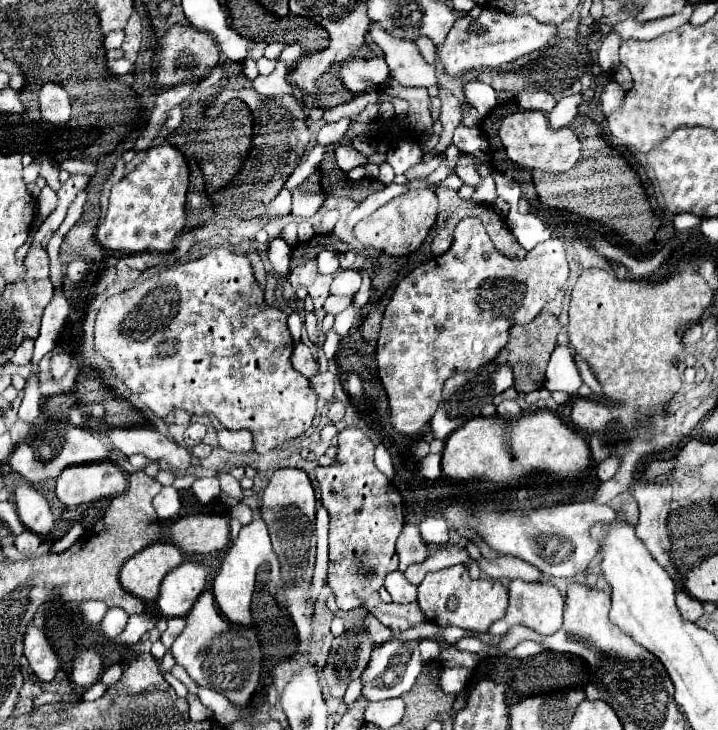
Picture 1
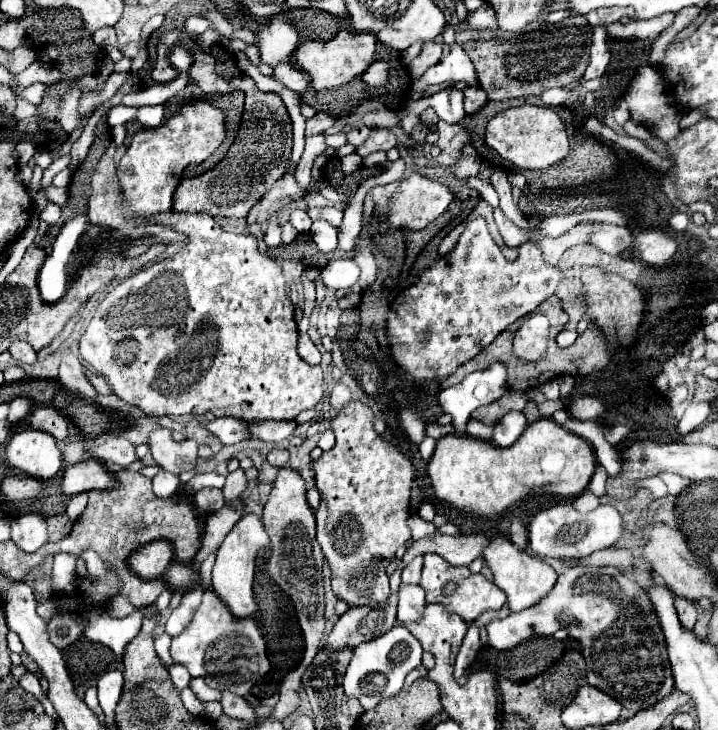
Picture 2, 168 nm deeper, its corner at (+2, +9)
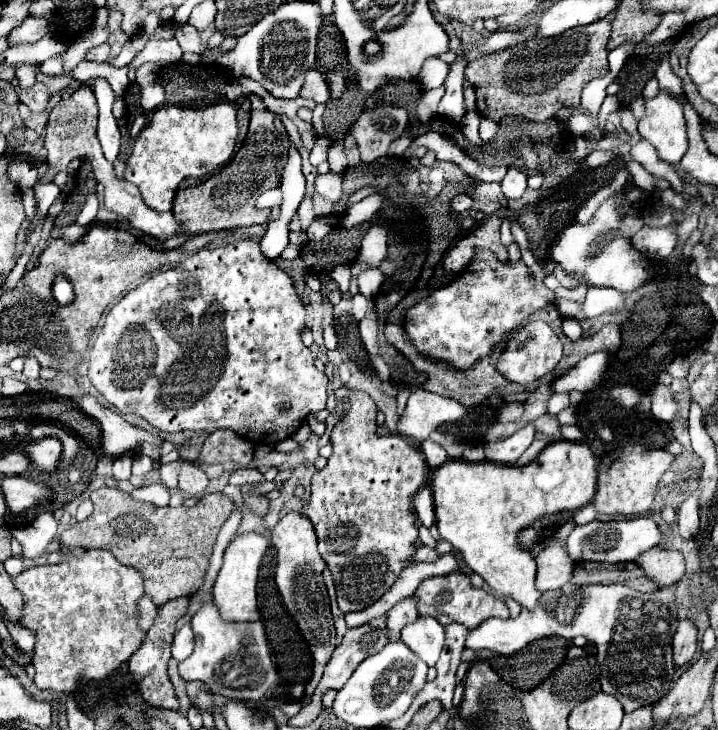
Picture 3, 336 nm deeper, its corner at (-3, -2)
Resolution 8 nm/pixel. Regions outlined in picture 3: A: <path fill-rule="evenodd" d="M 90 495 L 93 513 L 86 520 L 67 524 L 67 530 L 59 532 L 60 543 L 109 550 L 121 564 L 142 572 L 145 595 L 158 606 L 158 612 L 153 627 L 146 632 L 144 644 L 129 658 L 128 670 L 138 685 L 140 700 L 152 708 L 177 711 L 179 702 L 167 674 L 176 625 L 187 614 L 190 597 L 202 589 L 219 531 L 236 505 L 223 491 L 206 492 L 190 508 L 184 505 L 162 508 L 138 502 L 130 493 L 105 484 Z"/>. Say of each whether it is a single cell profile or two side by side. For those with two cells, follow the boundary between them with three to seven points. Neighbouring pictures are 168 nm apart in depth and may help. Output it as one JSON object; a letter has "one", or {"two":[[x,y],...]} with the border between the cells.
{"A":{"two":[[189,597],[175,597],[158,606]]}}

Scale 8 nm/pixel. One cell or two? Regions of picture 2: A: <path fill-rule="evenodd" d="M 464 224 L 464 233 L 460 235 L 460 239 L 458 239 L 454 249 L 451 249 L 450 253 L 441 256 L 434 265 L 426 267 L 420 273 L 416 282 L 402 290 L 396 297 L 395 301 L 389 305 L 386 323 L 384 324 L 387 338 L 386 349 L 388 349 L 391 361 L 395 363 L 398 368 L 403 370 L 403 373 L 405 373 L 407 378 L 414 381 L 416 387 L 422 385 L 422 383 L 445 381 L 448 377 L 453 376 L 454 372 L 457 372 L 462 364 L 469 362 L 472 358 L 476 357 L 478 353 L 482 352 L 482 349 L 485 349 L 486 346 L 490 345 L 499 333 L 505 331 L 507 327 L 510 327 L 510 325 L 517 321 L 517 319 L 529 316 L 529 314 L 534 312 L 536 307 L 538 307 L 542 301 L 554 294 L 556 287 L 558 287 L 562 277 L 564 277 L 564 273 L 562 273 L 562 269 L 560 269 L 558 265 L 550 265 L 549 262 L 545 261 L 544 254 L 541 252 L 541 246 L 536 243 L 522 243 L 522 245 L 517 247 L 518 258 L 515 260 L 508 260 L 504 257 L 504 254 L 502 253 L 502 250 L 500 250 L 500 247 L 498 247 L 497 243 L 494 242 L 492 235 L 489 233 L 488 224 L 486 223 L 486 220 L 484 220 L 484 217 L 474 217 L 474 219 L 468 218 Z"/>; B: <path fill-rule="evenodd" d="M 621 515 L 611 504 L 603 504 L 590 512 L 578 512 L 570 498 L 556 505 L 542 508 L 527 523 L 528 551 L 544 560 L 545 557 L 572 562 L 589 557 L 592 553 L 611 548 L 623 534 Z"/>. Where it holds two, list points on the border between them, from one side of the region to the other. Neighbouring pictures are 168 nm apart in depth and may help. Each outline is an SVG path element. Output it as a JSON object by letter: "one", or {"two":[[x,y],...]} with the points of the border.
{"A":"one","B":"one"}

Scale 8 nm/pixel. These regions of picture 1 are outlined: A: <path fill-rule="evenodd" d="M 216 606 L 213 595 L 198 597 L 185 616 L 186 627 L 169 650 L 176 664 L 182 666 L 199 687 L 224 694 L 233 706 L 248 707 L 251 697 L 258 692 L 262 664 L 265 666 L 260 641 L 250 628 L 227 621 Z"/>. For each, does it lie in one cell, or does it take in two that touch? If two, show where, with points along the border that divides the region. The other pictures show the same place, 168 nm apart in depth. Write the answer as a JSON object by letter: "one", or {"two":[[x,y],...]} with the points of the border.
{"A":"one"}

